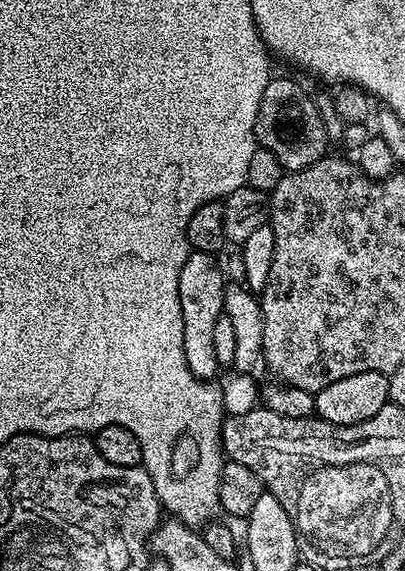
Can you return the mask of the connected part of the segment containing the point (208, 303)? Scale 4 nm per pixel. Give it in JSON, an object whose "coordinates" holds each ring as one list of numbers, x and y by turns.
{"coordinates":[[205,252,188,253,185,268,181,268,179,295,181,296,181,324,185,332,185,364,193,376,204,380,214,379,221,370,217,351,213,344,213,331,217,320,223,317,223,301,227,286,223,282,223,270,218,266,216,255]]}

